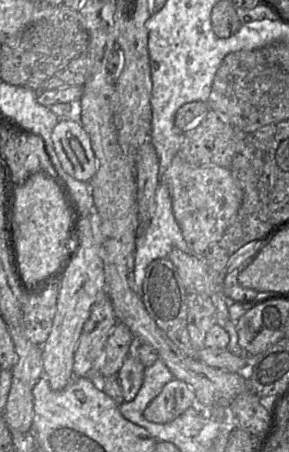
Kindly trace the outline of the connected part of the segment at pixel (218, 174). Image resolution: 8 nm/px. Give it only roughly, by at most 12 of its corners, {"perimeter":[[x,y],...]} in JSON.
{"perimeter":[[180,154],[163,172],[191,253],[220,241],[243,200],[229,168]]}

